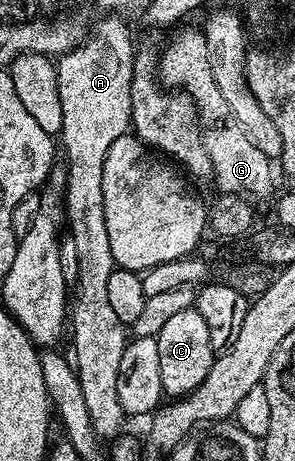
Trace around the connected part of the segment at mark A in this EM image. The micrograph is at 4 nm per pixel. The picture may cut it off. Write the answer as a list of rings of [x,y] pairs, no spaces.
[[[101,23],[97,28],[90,30],[82,39],[78,47],[74,47],[67,55],[60,56],[56,60],[57,80],[59,81],[59,101],[63,104],[63,125],[61,126],[61,134],[59,136],[59,147],[65,150],[65,160],[63,166],[65,169],[65,190],[63,192],[63,219],[67,224],[67,237],[71,241],[75,241],[76,260],[78,261],[78,279],[77,283],[71,287],[71,331],[73,327],[73,355],[72,362],[75,364],[76,375],[78,377],[79,386],[83,393],[83,398],[87,403],[87,411],[90,413],[91,425],[94,433],[101,441],[112,441],[122,434],[121,427],[127,422],[127,416],[123,405],[119,405],[119,361],[123,357],[123,349],[127,342],[126,324],[119,321],[119,316],[111,309],[111,301],[107,301],[107,281],[111,277],[111,273],[115,270],[115,264],[111,255],[111,242],[107,237],[106,220],[103,215],[103,163],[107,158],[107,151],[111,148],[119,137],[130,134],[133,118],[131,117],[131,81],[133,80],[133,60],[135,58],[135,46],[133,47],[133,39],[129,36],[129,29],[123,23]]]

